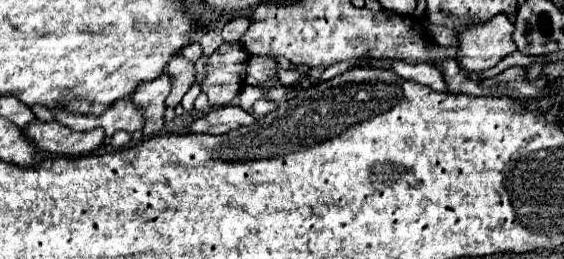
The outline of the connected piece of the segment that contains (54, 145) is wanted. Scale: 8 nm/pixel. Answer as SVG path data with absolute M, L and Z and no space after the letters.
M35 120L31 122L31 126L23 128L23 132L27 140L31 138L31 142L39 150L59 154L59 156L91 154L103 144L103 138L105 138L103 128L89 130L89 132L75 132L67 126L61 126L57 120L51 120L51 122Z

